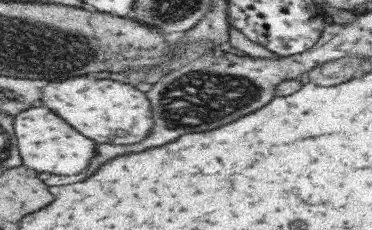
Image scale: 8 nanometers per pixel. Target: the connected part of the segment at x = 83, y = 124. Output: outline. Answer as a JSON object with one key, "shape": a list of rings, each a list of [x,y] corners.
{"shape":[[[73,78],[65,82],[51,82],[51,86],[43,88],[43,106],[53,112],[59,112],[77,132],[97,142],[97,144],[135,144],[147,138],[155,126],[153,110],[146,92],[137,90],[136,86],[115,82],[111,78],[95,80],[95,78]]]}

